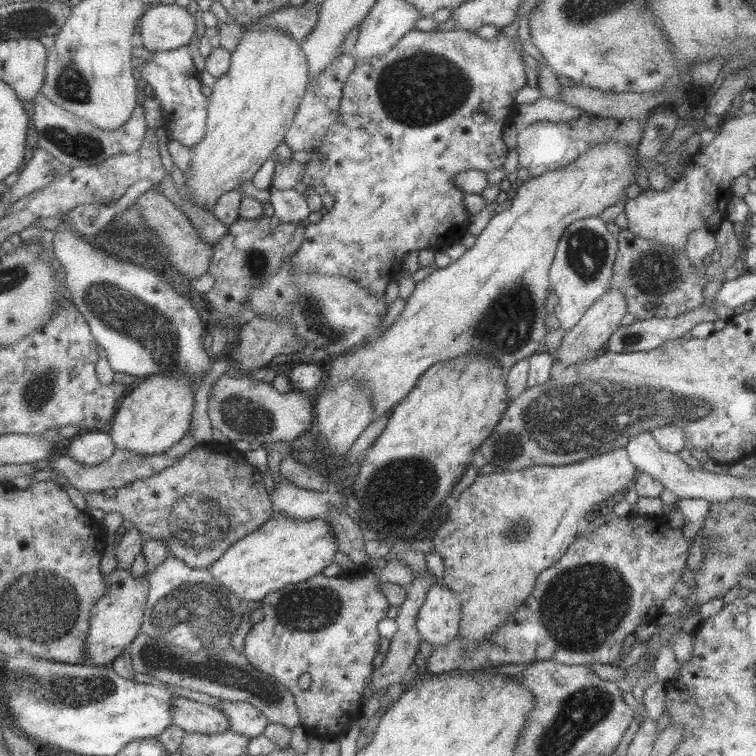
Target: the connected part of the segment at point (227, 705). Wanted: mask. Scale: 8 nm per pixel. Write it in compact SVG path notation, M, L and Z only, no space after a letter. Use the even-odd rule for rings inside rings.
M221 700L217 706L229 719L229 730L248 738L264 735L269 723L266 715L246 701Z

